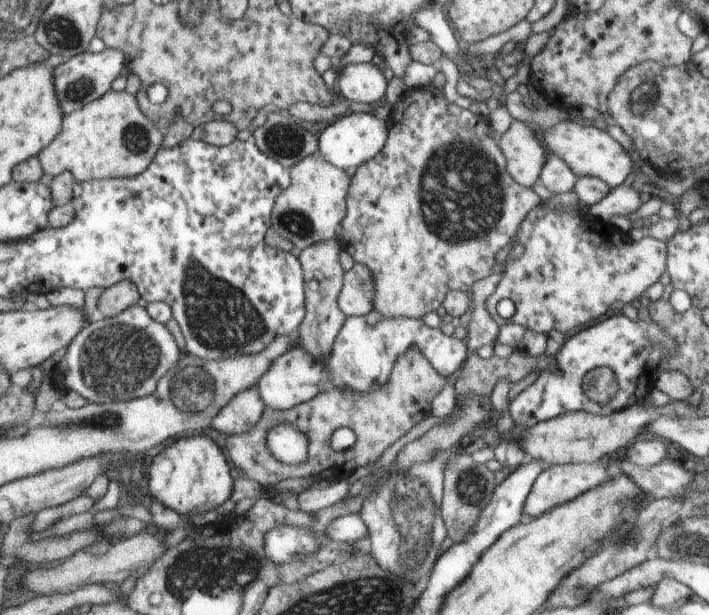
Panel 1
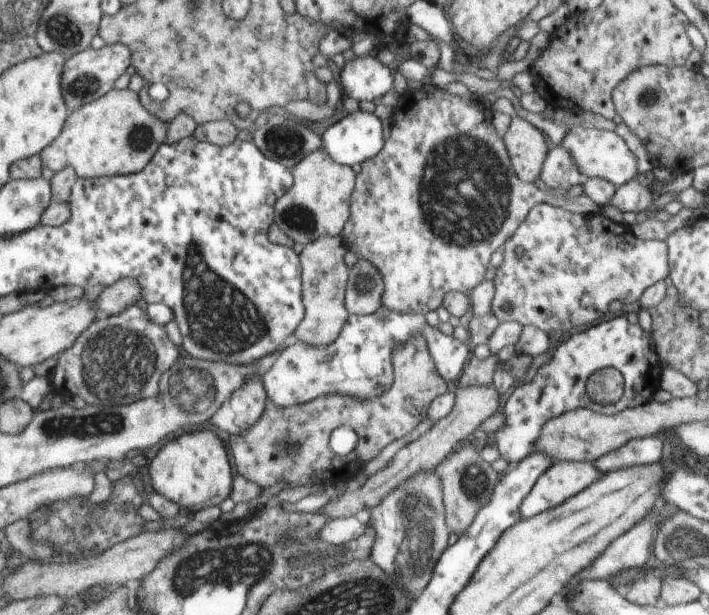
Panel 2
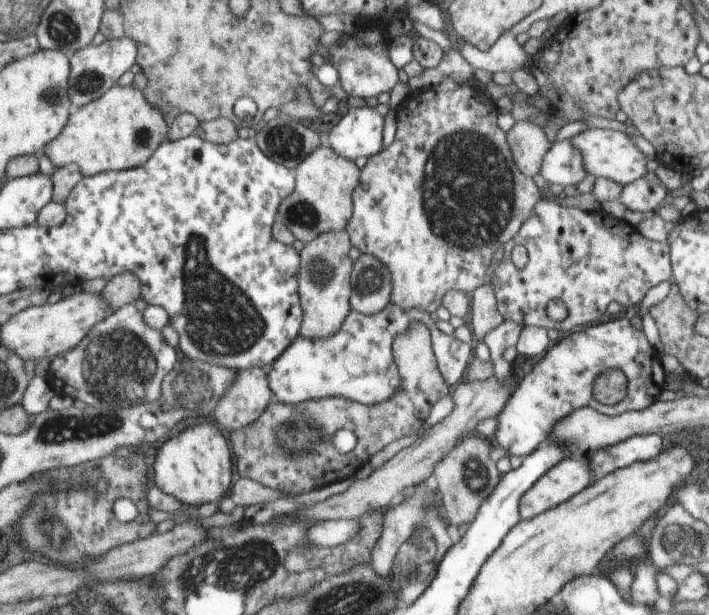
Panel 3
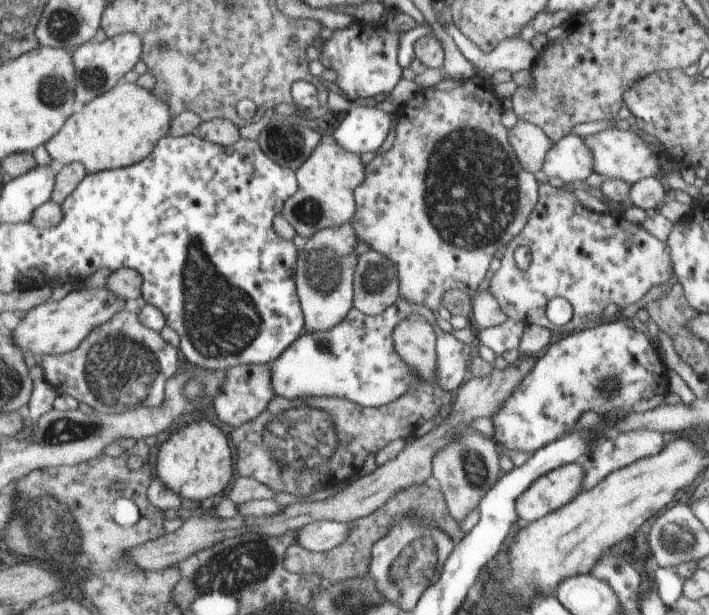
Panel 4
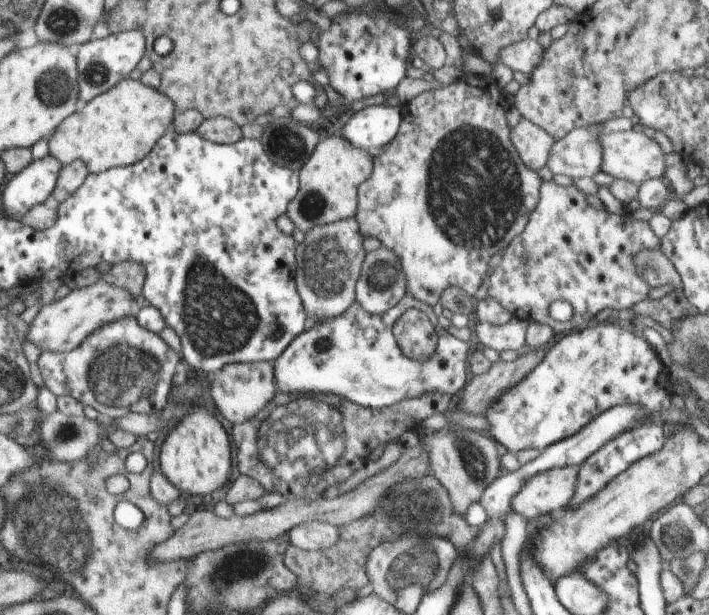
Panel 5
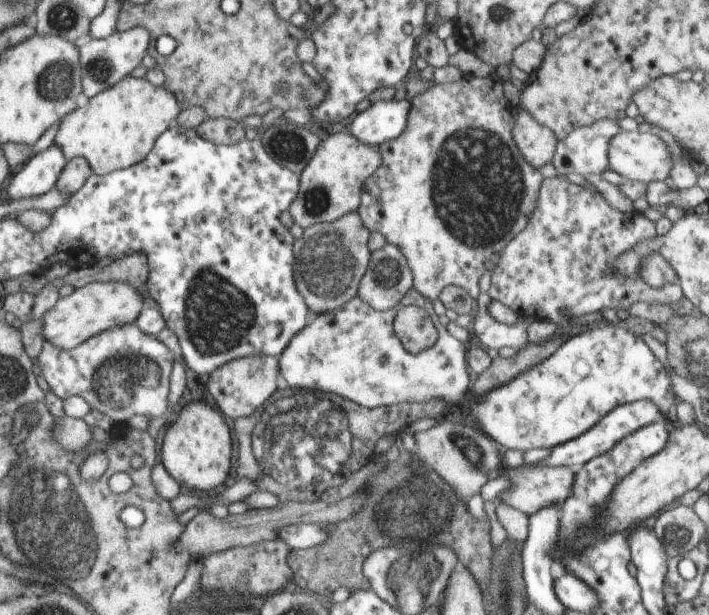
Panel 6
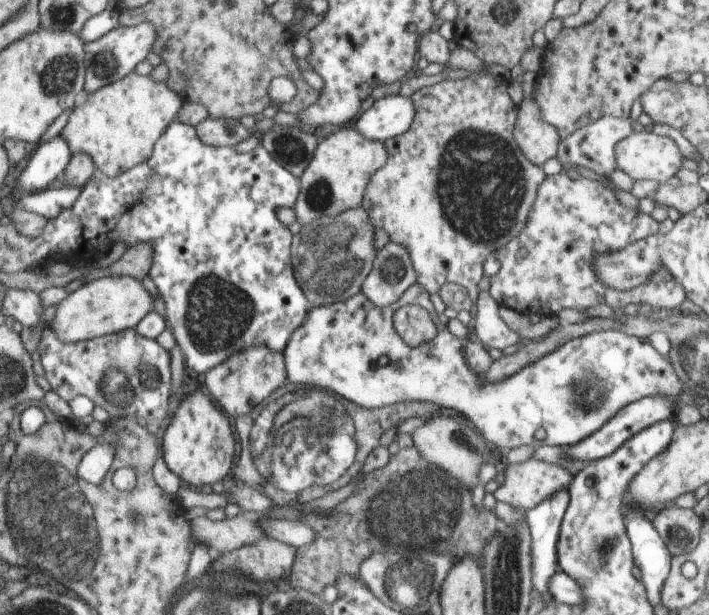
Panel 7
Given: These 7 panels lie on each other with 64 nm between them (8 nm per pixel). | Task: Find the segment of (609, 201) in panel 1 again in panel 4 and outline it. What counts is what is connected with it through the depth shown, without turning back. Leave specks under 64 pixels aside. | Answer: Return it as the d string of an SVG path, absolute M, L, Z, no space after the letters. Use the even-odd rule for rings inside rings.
M660 176L647 177L631 185L627 200L633 206L648 213L652 210L658 210L664 204L668 195L669 193Z

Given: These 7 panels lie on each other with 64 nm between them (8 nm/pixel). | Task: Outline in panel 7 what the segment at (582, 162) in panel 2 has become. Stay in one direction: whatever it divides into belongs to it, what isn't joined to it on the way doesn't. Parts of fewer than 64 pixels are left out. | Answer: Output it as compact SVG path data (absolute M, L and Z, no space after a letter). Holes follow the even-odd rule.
M649 129L642 132L634 131L630 137L623 138L621 142L618 142L616 157L618 158L617 169L625 172L627 176L635 181L651 180L661 184L677 174L677 170L681 168L683 158L671 138L657 136Z

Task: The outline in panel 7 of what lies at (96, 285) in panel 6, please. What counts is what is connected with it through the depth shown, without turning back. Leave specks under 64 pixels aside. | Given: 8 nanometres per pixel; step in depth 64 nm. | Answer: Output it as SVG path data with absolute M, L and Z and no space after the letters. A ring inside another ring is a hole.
M109 274L101 278L97 278L89 283L85 283L76 291L67 295L56 309L56 315L50 323L51 328L55 330L55 334L67 342L85 342L97 337L105 337L113 333L121 332L127 329L136 329L143 317L146 317L153 311L153 300L155 294L152 290L143 288L143 285L137 278L133 276L115 276Z

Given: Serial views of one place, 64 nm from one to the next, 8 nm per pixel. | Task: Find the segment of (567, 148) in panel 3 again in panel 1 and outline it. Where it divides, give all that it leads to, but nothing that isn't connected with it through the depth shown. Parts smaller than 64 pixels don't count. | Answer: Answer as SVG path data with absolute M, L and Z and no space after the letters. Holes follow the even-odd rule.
M548 154L542 173L539 174L540 188L549 190L553 195L559 195L572 190L577 181L578 176L563 162L563 158L559 158L557 154Z

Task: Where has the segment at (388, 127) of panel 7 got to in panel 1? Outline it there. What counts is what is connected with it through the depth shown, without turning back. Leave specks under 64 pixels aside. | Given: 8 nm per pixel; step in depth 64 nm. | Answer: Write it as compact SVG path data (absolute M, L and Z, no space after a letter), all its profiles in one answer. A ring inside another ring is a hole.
M356 112L343 116L339 120L330 123L317 139L318 154L327 162L347 170L365 164L371 158L377 156L385 148L388 127L386 123L370 113Z

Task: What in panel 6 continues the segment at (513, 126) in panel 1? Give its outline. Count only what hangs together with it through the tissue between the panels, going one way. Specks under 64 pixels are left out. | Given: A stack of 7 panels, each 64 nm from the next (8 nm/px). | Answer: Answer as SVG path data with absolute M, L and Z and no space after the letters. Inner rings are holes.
M519 110L516 117L518 120L514 126L514 142L531 166L541 168L553 157L556 134L525 110Z

